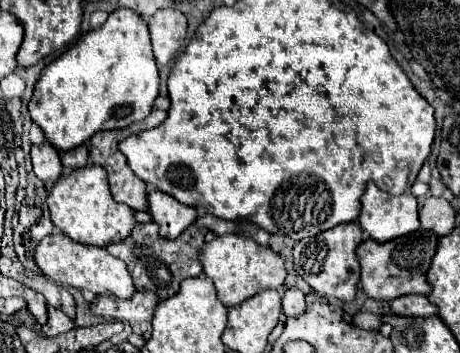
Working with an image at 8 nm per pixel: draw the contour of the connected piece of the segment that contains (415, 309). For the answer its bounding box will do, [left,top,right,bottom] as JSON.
[389,294,437,318]

